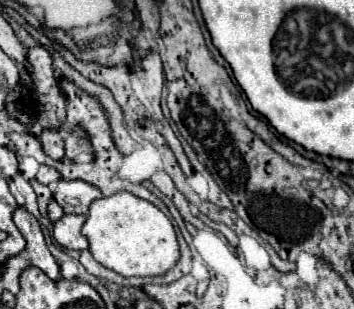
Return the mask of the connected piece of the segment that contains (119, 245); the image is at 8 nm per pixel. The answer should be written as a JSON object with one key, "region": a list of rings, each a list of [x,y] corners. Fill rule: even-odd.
{"region":[[[128,191],[96,199],[86,217],[82,235],[90,241],[90,253],[98,263],[124,277],[166,275],[180,259],[180,247],[172,221],[154,203]]]}

